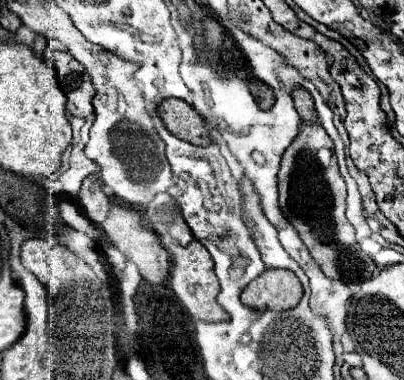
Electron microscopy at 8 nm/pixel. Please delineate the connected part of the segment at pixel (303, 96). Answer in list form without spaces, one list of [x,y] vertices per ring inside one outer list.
[[[295,86],[291,96],[293,96],[295,108],[297,108],[297,112],[299,112],[303,122],[311,122],[313,118],[317,118],[317,112],[315,112],[315,106],[313,106],[313,98],[311,98],[311,94],[305,88]]]

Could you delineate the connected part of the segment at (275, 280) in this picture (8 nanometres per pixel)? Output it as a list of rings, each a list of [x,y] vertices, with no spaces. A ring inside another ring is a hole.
[[[271,268],[265,270],[257,280],[253,280],[241,294],[251,308],[273,308],[273,310],[287,310],[299,304],[303,296],[303,288],[299,278],[289,270]]]

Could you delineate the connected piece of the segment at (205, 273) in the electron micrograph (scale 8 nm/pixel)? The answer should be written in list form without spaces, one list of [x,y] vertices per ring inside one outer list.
[[[193,240],[193,244],[189,246],[181,246],[177,242],[171,242],[167,246],[167,250],[171,252],[171,288],[175,292],[175,296],[179,298],[179,302],[189,310],[191,316],[205,320],[205,322],[223,322],[229,320],[229,314],[217,304],[217,292],[219,292],[219,280],[213,272],[213,260],[207,252],[207,248],[203,244],[199,244],[197,240]]]

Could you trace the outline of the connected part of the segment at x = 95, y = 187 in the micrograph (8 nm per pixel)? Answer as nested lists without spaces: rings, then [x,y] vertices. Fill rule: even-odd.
[[[91,174],[83,180],[83,186],[79,190],[79,202],[83,206],[83,212],[93,224],[101,224],[109,214],[109,196],[103,192],[101,186],[103,184],[99,182],[99,176]]]

